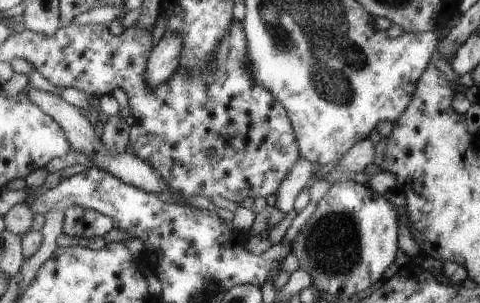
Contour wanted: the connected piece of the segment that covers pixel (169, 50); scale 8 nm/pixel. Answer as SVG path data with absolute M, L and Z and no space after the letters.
M165 33L160 41L153 45L148 59L146 59L146 71L144 81L154 91L160 83L168 80L168 77L178 68L180 58L180 37L174 33Z

